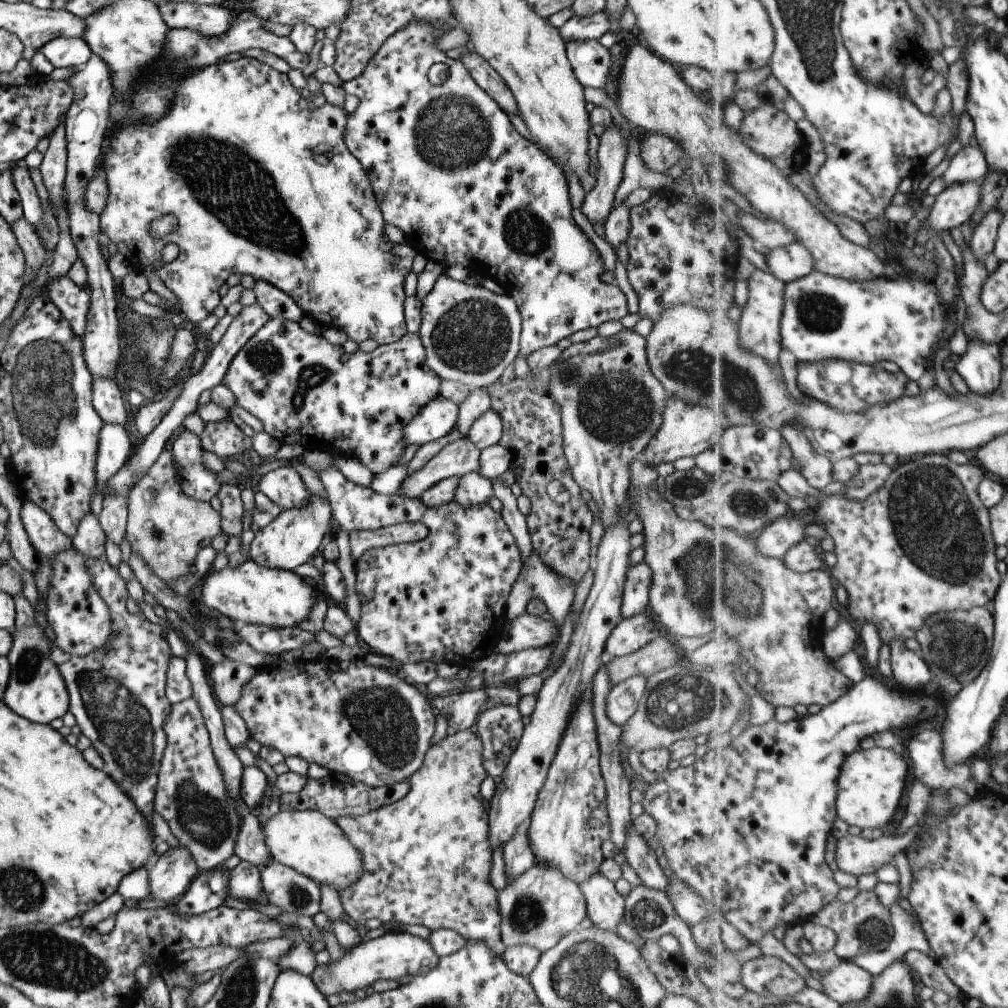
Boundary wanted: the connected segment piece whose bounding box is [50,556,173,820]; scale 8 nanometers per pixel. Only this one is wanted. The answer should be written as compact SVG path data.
M107 557L100 560L85 559L86 570L90 573L92 584L97 588L100 598L106 602L110 611L110 638L102 648L90 652L86 656L74 656L53 646L50 658L57 665L62 678L65 680L69 696L69 710L74 714L81 733L88 737L102 760L102 768L118 786L121 792L126 792L132 798L136 808L152 819L155 810L155 788L158 782L158 770L167 745L164 724L172 710L172 704L165 693L167 670L173 657L171 648L165 638L164 628L152 624L141 611L126 609L128 598L126 583L120 577L118 568L110 566Z

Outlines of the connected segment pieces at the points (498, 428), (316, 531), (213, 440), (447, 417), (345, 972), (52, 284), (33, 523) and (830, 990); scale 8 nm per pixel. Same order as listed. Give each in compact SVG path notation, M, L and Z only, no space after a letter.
M490 408L472 424L466 437L474 446L483 451L486 447L499 444L503 428L502 418L498 412Z
M312 495L310 502L302 508L283 509L276 520L272 520L255 535L250 546L249 558L256 564L285 571L293 571L308 562L328 540L328 533L334 530L331 503Z
M231 418L206 423L206 428L199 437L203 450L216 454L222 461L231 460L253 447L251 438L244 435Z
M438 395L406 424L404 440L408 445L438 440L457 426L458 415L459 406Z
M390 931L368 942L362 941L358 946L346 951L336 962L318 964L309 977L326 998L332 994L339 995L340 992L362 994L367 986L372 986L377 980L396 980L408 974L418 976L436 968L438 962L440 960L428 940L406 931Z
M67 275L53 278L54 280L47 279L45 286L47 298L62 312L62 316L67 318L74 334L81 337L86 330L86 318L90 308L89 291L74 284Z
M22 501L20 518L30 544L40 559L49 561L73 547L73 540L58 530L52 518L34 502Z
M844 960L839 966L822 972L822 975L824 992L844 1006L866 1000L874 992L874 975L855 961Z

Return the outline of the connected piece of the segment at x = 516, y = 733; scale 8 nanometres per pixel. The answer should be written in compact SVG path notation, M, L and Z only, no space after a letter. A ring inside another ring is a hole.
M517 705L484 708L478 715L473 731L483 744L482 766L488 775L495 777L504 774L524 734L522 717Z

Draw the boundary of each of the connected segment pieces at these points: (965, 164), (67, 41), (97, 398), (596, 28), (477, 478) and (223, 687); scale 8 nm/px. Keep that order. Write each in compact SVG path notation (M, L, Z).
M979 145L962 149L952 160L943 178L948 187L982 181L991 170L986 154Z
M60 37L47 42L41 48L54 68L74 68L86 64L92 50L83 38Z
M106 378L92 379L92 402L98 416L106 424L126 424L128 412L116 382Z
M600 10L592 16L574 15L559 30L565 43L572 40L599 40L610 31L610 22L608 22L608 14L605 10Z
M476 471L462 476L457 486L455 500L462 508L486 504L495 496L492 481Z
M225 658L221 663L212 664L208 680L220 706L234 705L242 696L242 688L254 678L256 668L246 663Z

